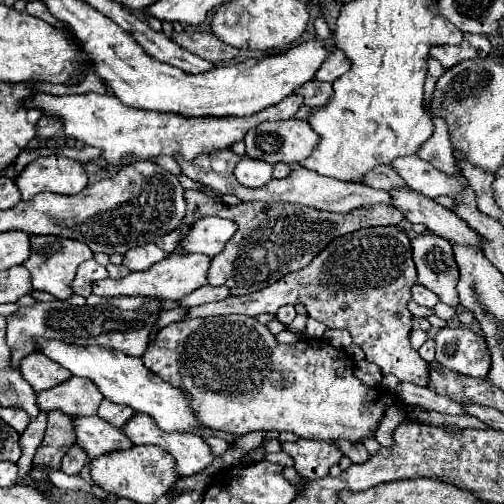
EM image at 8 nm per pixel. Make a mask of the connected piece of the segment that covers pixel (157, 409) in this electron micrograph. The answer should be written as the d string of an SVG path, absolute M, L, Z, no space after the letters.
M38 339L38 351L42 351L52 361L66 367L72 375L92 379L98 391L104 395L104 399L112 403L130 405L136 413L150 415L162 431L194 433L198 427L202 427L196 421L196 415L192 413L192 403L190 403L192 399L182 389L176 389L174 385L168 385L168 381L164 381L162 377L156 377L156 373L152 373L142 363L140 357L138 359L128 357L126 353L120 353L116 349L78 347L78 345L68 345L62 341L46 341L46 339Z

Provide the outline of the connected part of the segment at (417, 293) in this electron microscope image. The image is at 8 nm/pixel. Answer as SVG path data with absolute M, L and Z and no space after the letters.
M416 283L412 287L412 299L418 303L418 305L424 305L424 307L434 307L438 303L438 297L436 293L432 293L430 289L426 289L424 285Z

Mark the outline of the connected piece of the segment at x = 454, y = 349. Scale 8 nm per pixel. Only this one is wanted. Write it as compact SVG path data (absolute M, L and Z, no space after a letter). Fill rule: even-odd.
M442 327L436 337L436 361L456 373L486 377L490 369L488 345L484 337L466 327Z

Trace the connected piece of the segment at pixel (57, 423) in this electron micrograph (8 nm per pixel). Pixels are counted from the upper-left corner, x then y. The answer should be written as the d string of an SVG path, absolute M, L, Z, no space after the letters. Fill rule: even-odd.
M48 413L48 427L44 431L44 439L34 455L34 465L50 465L54 469L60 467L60 461L64 453L74 445L76 433L74 433L74 417L68 417L68 413Z

